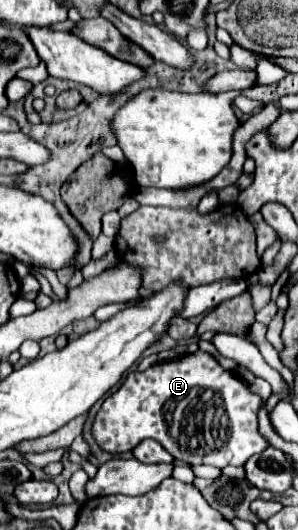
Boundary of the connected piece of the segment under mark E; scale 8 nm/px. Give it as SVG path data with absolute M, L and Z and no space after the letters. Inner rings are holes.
M196 351L172 361L156 363L146 371L132 371L120 389L102 403L92 431L98 445L110 453L132 451L142 439L150 437L162 443L178 463L212 465L222 469L226 465L244 465L252 455L268 447L266 439L258 435L256 413L260 403L260 397L250 393L240 377L236 379L232 371L222 369L212 355Z

